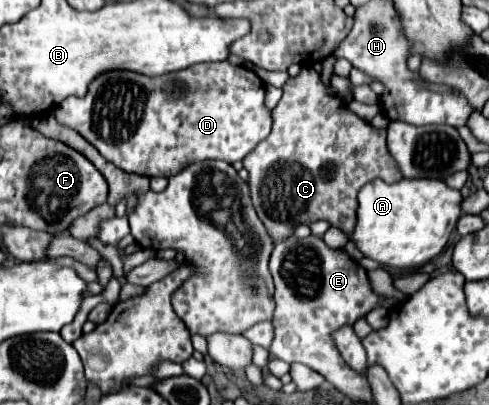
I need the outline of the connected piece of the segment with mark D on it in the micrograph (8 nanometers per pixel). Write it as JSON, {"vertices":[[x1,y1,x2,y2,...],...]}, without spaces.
{"vertices":[[229,61,201,63,161,77,149,77,125,69,105,71,91,81,87,95,67,97,57,107,57,121,79,131,119,169,145,177,171,177,197,159,223,159,227,163,241,161,271,133,273,123,271,111,265,107,265,83,257,73]]}

